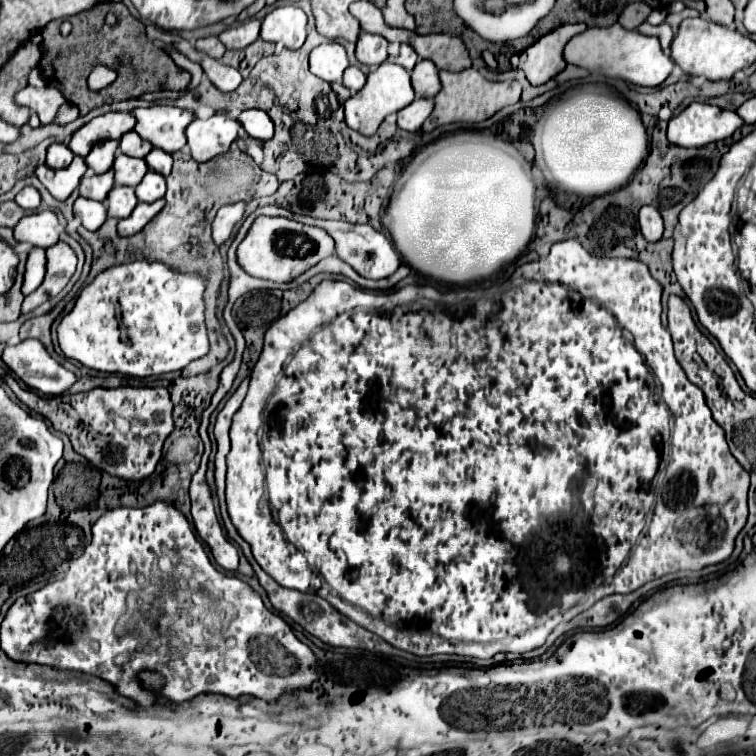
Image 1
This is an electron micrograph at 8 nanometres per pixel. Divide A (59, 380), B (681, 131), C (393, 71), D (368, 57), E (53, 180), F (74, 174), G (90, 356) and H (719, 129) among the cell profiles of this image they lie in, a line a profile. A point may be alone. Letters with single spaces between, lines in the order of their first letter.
A
B H
C
D
E F
G

